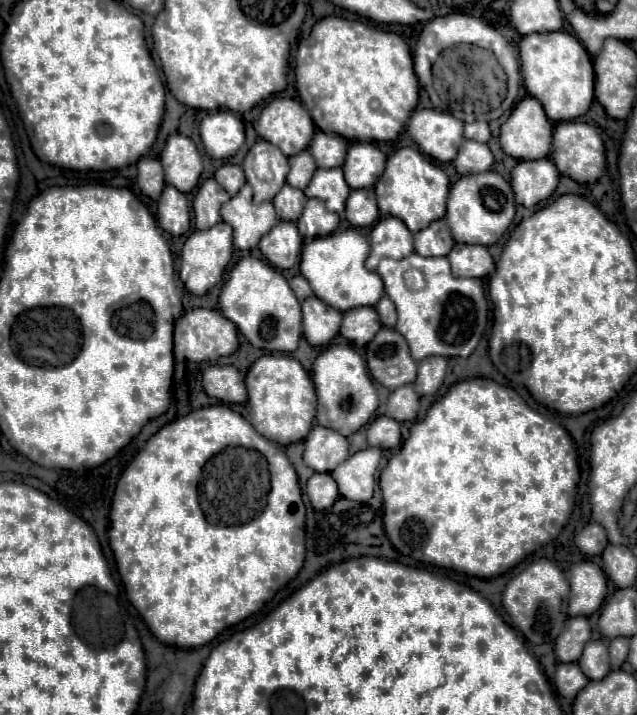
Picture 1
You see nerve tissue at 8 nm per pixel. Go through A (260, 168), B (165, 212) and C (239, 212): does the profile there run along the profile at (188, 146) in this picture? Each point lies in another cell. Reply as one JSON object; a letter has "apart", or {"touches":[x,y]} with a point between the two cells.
{"A":"apart","B":{"touches":[177,189]},"C":"apart"}

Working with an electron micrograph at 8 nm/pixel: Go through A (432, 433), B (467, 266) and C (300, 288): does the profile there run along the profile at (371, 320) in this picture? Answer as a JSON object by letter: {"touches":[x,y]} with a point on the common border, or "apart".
{"A":"apart","B":"apart","C":"apart"}

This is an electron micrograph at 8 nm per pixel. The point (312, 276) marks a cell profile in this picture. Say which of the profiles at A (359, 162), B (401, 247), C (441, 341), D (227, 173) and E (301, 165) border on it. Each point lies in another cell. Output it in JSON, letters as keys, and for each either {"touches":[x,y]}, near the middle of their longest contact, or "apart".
{"A":"apart","B":{"touches":[368,256]},"C":{"touches":[382,281]},"D":"apart","E":"apart"}

